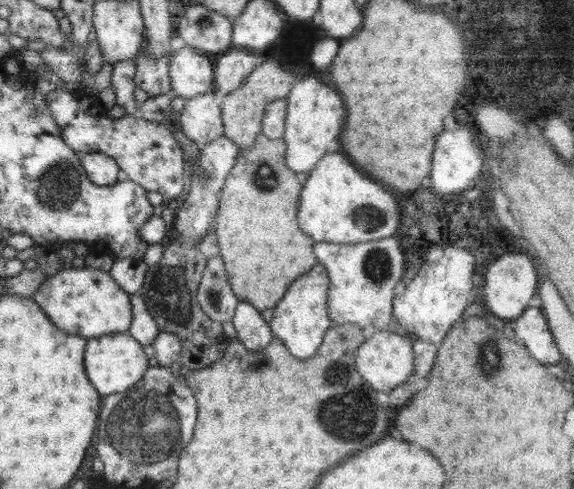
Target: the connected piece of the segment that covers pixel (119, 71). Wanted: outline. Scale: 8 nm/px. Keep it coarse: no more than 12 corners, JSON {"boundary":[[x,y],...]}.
{"boundary":[[134,60],[113,65],[115,102],[128,116],[137,112]]}

